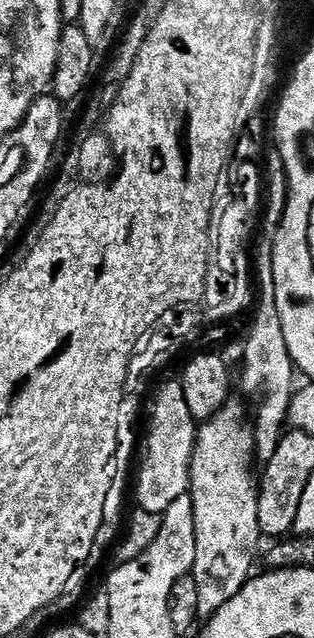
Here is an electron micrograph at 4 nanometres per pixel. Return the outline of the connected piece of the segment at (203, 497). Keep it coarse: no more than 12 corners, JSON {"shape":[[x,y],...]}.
{"shape":[[236,399],[190,467],[198,618],[253,576],[256,439]]}

